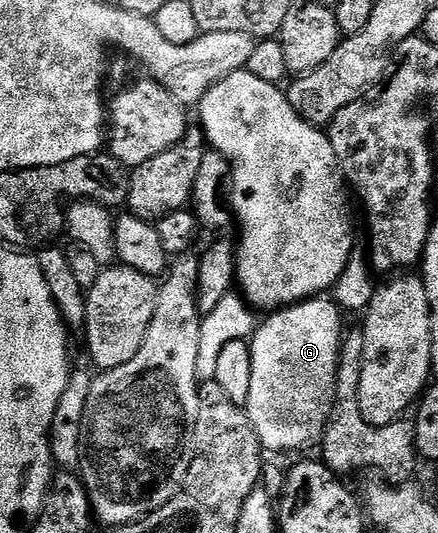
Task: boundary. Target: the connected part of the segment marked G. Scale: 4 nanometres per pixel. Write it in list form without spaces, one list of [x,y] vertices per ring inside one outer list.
[[[320,295],[270,315],[249,339],[251,382],[243,409],[262,448],[281,453],[301,449],[324,436],[337,392],[343,313],[332,298]]]

